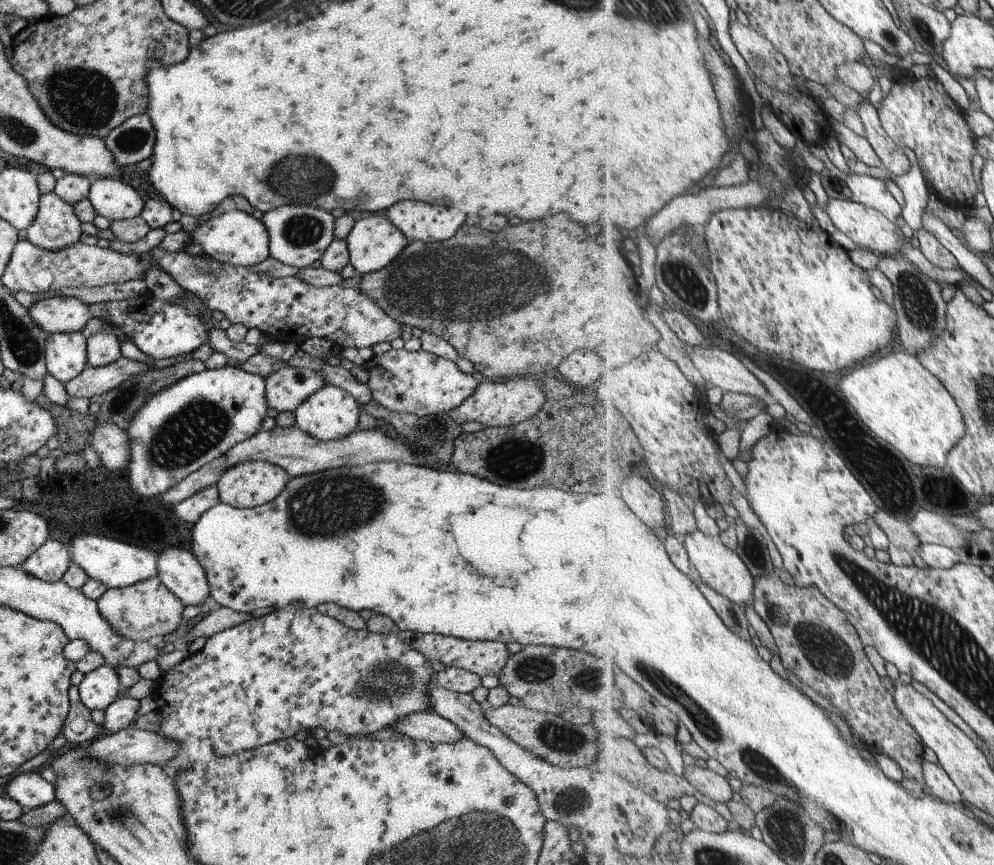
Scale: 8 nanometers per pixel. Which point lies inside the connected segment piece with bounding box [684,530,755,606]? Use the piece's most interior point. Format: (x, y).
(723, 569)

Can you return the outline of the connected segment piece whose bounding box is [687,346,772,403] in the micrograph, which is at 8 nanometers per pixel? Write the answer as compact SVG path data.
M703 346L687 347L693 366L699 370L708 386L719 386L724 393L743 393L762 399L766 403L772 401L769 389L763 387L757 375L751 372L746 364L737 356Z

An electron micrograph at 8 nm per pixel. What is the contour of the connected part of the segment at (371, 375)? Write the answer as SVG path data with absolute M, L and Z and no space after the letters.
M390 349L381 354L372 354L371 358L363 363L363 367L367 370L366 385L371 399L387 410L419 416L447 413L457 408L480 381L477 376L462 373L453 361L432 355L423 349Z

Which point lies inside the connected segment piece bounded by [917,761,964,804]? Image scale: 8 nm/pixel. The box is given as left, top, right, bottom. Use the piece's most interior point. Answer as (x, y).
(938, 782)

